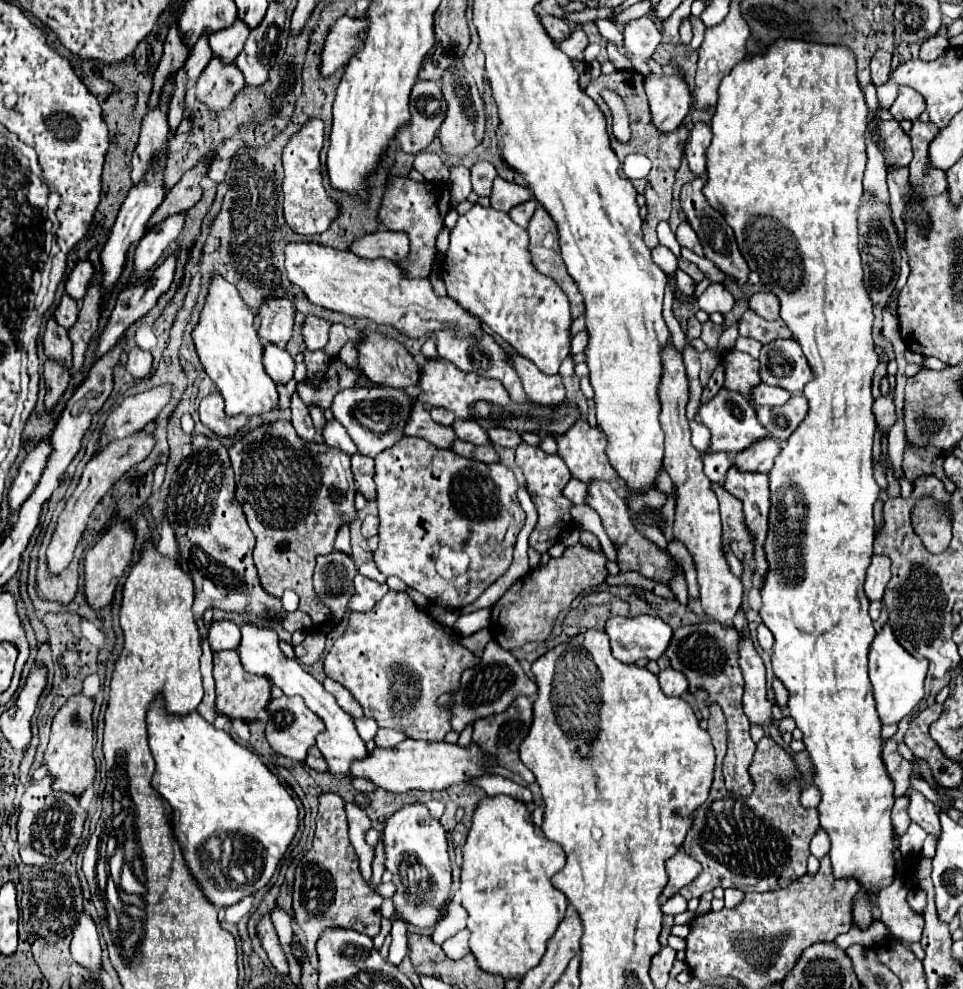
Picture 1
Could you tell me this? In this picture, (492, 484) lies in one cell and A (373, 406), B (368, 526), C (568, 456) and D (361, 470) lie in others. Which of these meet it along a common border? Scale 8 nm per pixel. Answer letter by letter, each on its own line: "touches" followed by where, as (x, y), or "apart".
A: touches (390, 446)
B: touches (379, 524)
C: apart
D: touches (373, 479)

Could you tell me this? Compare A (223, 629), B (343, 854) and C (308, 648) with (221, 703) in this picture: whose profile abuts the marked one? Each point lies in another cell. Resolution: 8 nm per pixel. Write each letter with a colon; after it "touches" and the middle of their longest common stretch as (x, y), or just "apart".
A: touches (225, 649)
B: apart
C: apart

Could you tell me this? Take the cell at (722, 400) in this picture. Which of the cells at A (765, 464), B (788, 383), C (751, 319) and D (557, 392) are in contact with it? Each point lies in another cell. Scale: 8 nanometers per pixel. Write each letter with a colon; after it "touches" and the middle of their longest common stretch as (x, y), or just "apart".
A: touches (750, 445)
B: apart
C: apart
D: apart

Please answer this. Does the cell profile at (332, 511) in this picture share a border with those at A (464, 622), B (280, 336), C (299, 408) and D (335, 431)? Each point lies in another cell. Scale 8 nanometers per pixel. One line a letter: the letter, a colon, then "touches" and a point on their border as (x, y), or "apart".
A: apart
B: apart
C: touches (304, 438)
D: touches (337, 448)

